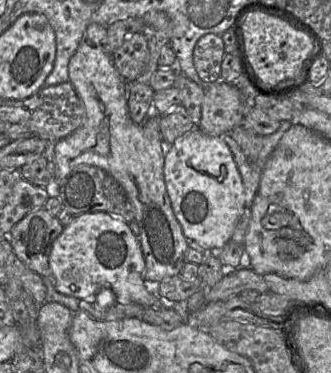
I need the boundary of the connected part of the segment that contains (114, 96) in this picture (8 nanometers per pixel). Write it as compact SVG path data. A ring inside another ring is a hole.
M90 23L82 40L68 64L69 81L81 98L85 108L83 123L71 134L58 140L53 146L53 160L58 166L55 181L61 181L74 167L80 164L97 166L111 174L123 187L134 210L140 229L139 243L145 259L144 279L155 288L166 278L178 275L186 263L188 239L177 220L167 192L164 178L163 139L147 138L143 124L136 124L129 115L127 81L117 71L112 55L105 51L107 26Z

